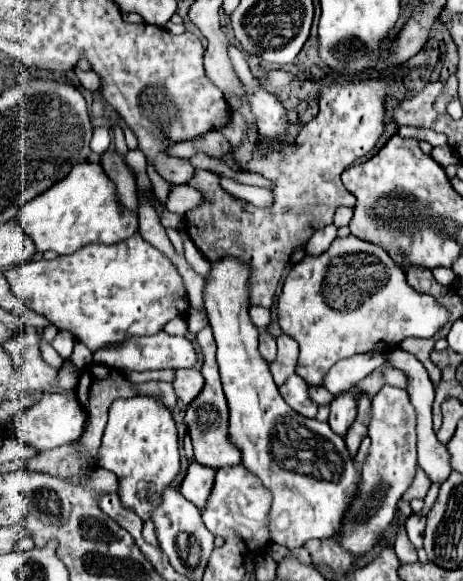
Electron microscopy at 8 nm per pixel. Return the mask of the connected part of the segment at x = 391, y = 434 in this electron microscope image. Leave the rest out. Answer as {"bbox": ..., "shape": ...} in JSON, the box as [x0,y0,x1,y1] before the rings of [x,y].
{"bbox":[338,385,416,555],"shape":[[[384,385],[372,399],[372,419],[368,427],[372,445],[362,463],[362,477],[352,503],[348,505],[338,537],[340,547],[352,555],[366,555],[388,525],[394,521],[398,501],[408,491],[416,473],[416,413],[406,389]]]}

